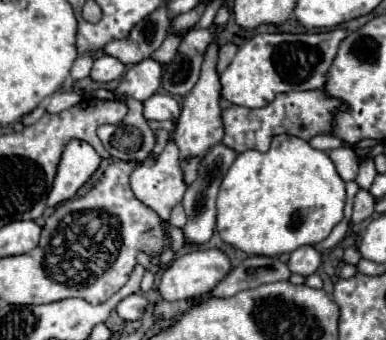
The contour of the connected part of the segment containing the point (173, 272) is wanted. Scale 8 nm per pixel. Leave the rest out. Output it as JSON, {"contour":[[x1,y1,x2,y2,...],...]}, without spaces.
{"contour":[[219,248,193,250,193,252,177,256,169,264,169,268,165,268,165,272,161,276,159,292,169,302,173,302,173,300,189,300,189,298,211,292,229,274,229,270,231,270,231,260,223,250,219,250]]}

